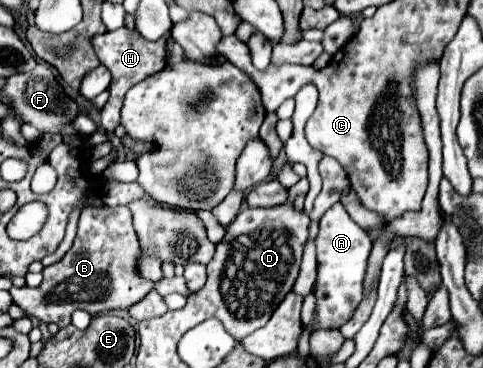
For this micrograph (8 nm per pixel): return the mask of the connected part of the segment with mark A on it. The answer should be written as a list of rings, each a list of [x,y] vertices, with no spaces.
[[[336,202],[320,218],[320,230],[316,236],[316,256],[318,256],[318,288],[316,294],[316,326],[318,328],[340,328],[350,320],[350,314],[358,308],[362,300],[362,280],[366,272],[366,260],[372,250],[372,240],[366,230],[362,230],[346,212],[346,208]]]

